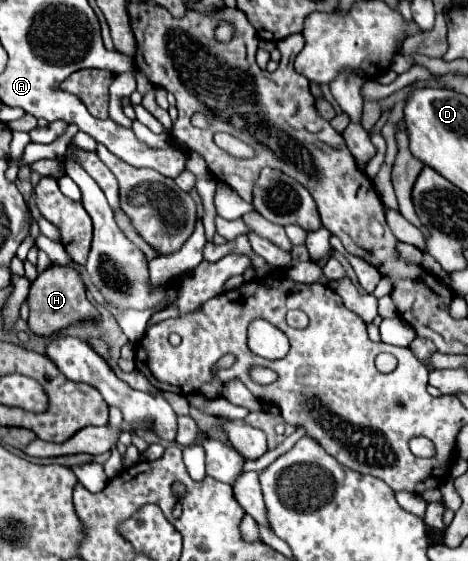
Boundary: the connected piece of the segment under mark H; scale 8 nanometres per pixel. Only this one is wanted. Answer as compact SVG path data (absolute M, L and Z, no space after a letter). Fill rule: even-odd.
M52 265L44 273L40 273L38 279L30 287L28 303L30 303L28 325L38 335L52 335L82 319L98 319L96 307L92 307L92 303L86 299L86 287L84 287L82 277L70 267Z

